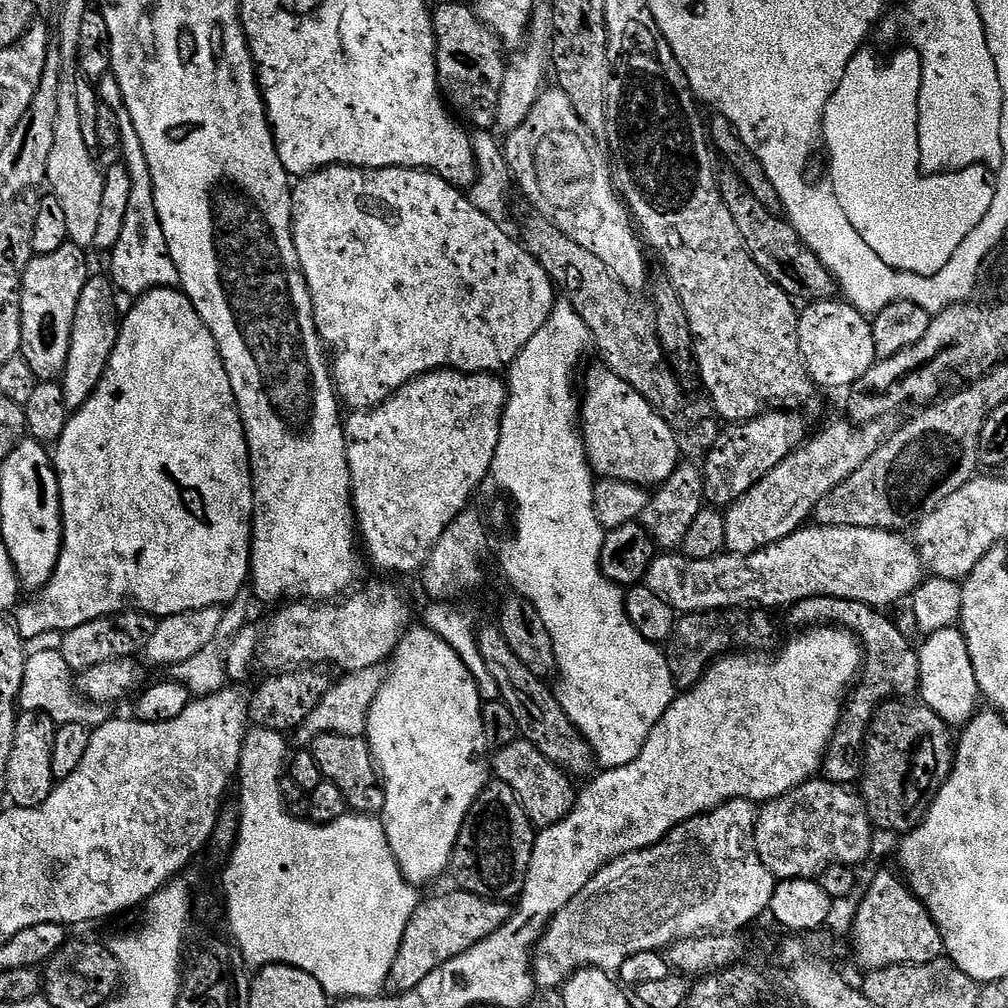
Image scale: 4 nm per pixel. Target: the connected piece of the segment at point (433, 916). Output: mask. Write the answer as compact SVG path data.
M464 889L455 891L430 900L421 899L416 905L415 912L407 923L402 945L384 983L387 995L400 996L402 993L408 993L437 966L454 960L458 954L500 928L502 915L500 916L499 903L489 897L476 896Z

